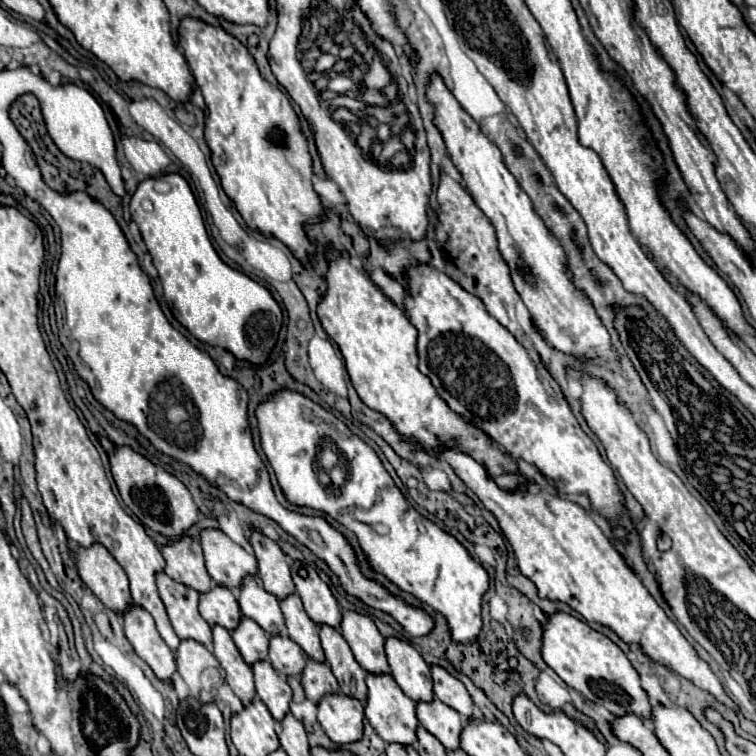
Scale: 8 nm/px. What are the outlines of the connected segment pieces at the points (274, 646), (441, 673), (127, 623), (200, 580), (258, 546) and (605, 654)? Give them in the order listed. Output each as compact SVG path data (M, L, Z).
M288 636L270 638L270 664L276 672L284 676L300 676L306 666L306 656L302 648Z
M432 666L432 678L434 678L434 694L440 702L454 708L464 720L474 718L474 702L458 678L450 676L440 666Z
M142 608L128 610L124 612L124 632L136 654L154 670L154 674L164 682L172 682L176 660L166 642L162 642L154 618L150 618Z
M184 536L170 546L164 546L162 556L166 560L164 572L174 582L194 588L200 594L212 590L212 578L204 566L204 556L198 540Z
M258 530L252 532L250 544L258 558L258 576L264 584L264 590L276 596L278 600L284 600L294 594L296 586L290 576L290 564L280 546Z
M562 610L548 614L542 628L542 658L570 688L616 716L632 712L650 720L650 702L640 686L640 676L632 668L626 654L610 638Z

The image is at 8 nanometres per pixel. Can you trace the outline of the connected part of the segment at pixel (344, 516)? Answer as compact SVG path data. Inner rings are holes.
M284 390L282 394L276 394L274 398L270 398L270 402L260 404L256 410L256 418L258 418L258 426L260 426L262 450L270 462L270 466L274 468L276 480L278 480L286 500L296 506L308 506L312 510L320 510L320 512L328 514L330 518L334 518L336 522L340 522L342 526L346 526L358 538L358 544L366 554L368 566L374 572L386 576L400 590L412 594L422 604L428 604L430 608L440 612L446 618L448 632L454 642L474 644L480 630L482 630L480 602L482 602L484 592L488 590L486 570L466 552L466 548L454 536L446 534L436 524L422 518L406 502L406 498L402 496L402 492L396 488L394 480L390 478L390 474L382 466L380 458L376 456L376 452L370 446L366 446L360 438L352 436L352 432L342 422L338 422L332 414L322 410L310 398L306 398L302 394L288 392L288 390ZM316 436L318 438L328 436L342 450L342 454L348 462L348 482L344 484L344 488L340 488L340 492L332 492L330 488L320 488L316 482L316 472L312 468L314 460L316 460ZM376 528L386 530L386 534L376 534Z

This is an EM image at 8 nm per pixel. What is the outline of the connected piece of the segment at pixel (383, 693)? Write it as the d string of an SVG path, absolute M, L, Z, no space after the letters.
M368 674L366 684L368 684L368 700L364 704L364 714L366 714L368 722L372 724L372 728L376 730L376 734L386 744L396 742L402 746L414 746L418 742L418 736L416 736L418 718L416 718L414 702L410 702L410 698L406 698L406 694L402 694L402 690L398 690L398 684L394 682L394 678L390 674L380 674L380 676Z

